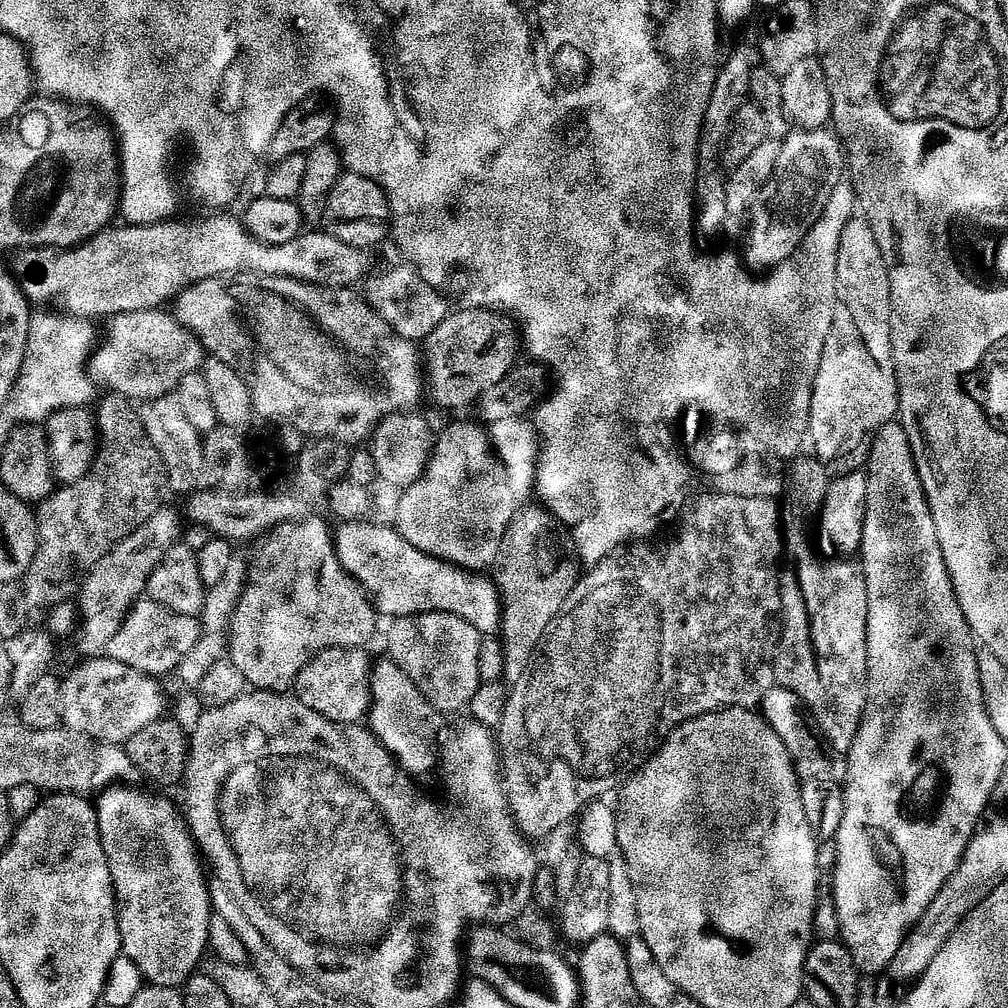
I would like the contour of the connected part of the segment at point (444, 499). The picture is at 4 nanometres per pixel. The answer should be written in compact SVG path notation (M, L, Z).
M449 446L442 448L435 453L437 456L434 460L427 461L422 475L399 493L395 501L395 527L400 536L410 542L410 546L422 550L427 556L437 556L439 560L445 560L457 568L484 570L487 564L497 563L506 544L504 538L509 535L510 530L504 527L504 524L484 524L488 516L476 516L476 508L472 508L472 492L468 492L468 484L464 482L464 456L456 454Z

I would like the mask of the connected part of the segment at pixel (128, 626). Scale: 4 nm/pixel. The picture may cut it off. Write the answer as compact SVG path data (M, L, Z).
M144 598L129 612L124 624L114 634L108 650L107 659L117 660L120 664L141 672L144 676L161 678L167 672L175 673L184 654L194 649L201 638L201 625L197 617L179 616L150 598Z

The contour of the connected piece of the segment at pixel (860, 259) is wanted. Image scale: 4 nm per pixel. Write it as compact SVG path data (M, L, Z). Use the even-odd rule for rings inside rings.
M857 214L839 231L838 258L836 259L836 298L839 307L848 315L864 344L852 344L844 352L844 360L826 358L820 364L818 374L812 381L812 413L808 423L810 448L821 465L848 456L864 439L875 437L882 426L893 423L900 410L900 387L892 357L892 295L890 274L874 238L874 230L863 215Z

